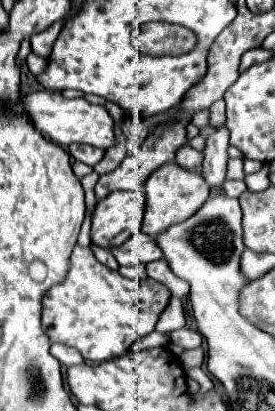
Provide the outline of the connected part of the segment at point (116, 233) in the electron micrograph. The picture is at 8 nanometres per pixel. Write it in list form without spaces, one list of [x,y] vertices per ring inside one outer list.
[[[114,191],[100,199],[92,211],[90,239],[98,247],[120,247],[134,231],[140,231],[144,217],[144,193]]]

